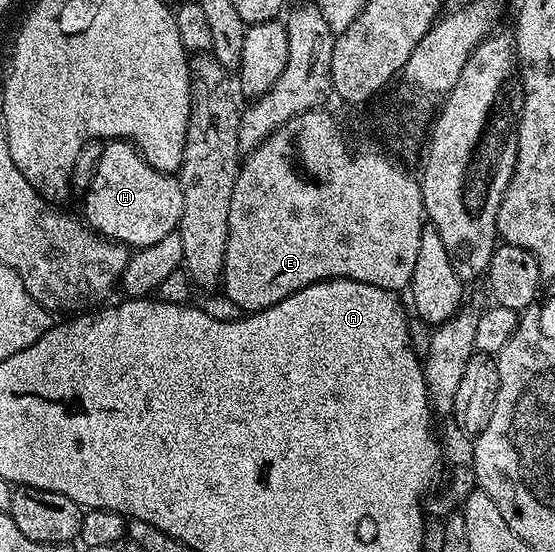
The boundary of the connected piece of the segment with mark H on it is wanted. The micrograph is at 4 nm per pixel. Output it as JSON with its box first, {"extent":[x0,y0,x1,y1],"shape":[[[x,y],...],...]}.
{"extent":[84,140,183,250],"shape":[[[110,140],[102,148],[105,149],[97,160],[97,173],[94,174],[93,181],[89,184],[89,193],[85,196],[84,223],[98,236],[115,240],[133,250],[157,244],[159,238],[167,238],[167,234],[178,231],[183,214],[180,179],[176,175],[152,168],[127,140]]]}

